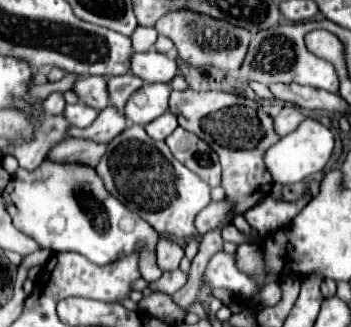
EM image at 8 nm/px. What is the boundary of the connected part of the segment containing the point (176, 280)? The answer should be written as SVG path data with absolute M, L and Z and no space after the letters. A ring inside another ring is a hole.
M177 269L177 271L171 271L171 273L163 273L157 281L149 283L149 289L173 295L177 289L181 289L185 285L185 281L187 281L187 275Z

